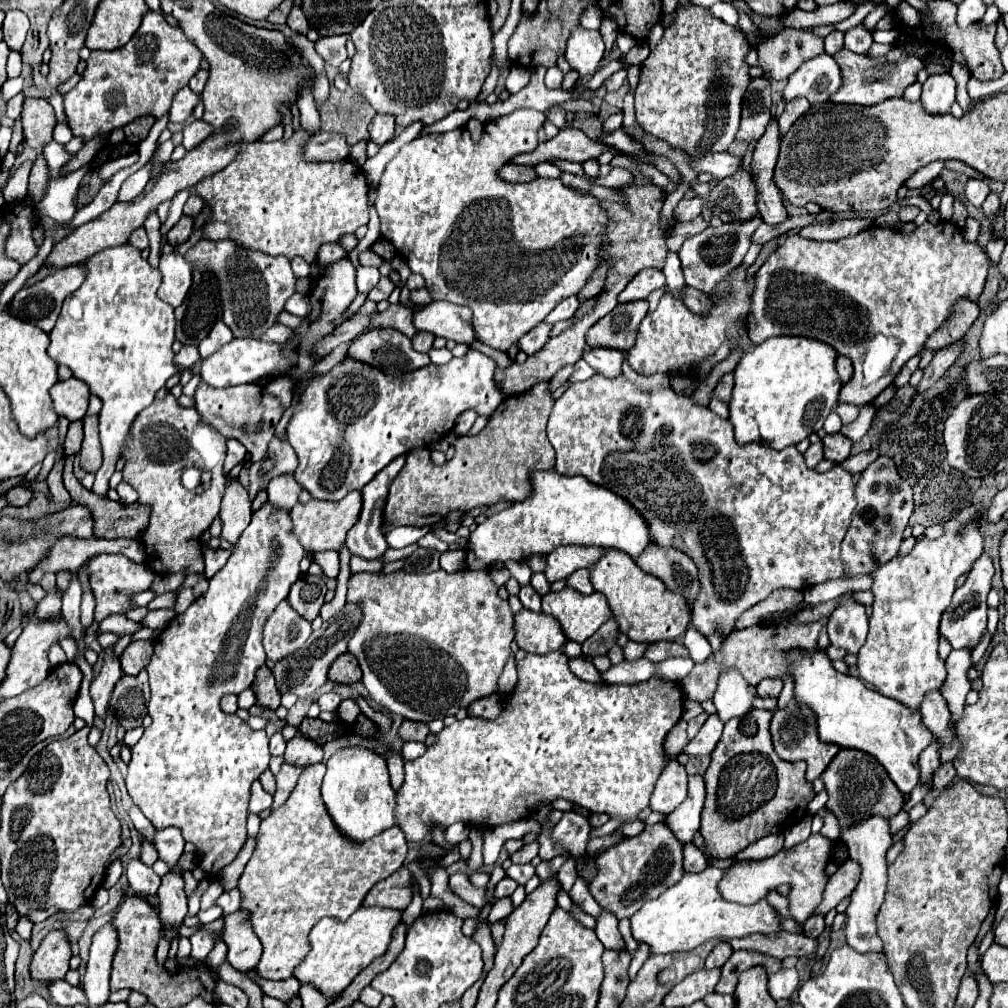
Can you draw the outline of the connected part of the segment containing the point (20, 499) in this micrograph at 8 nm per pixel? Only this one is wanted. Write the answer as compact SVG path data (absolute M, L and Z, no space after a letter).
M16 486L16 488L12 488L12 490L6 494L6 498L8 498L8 502L10 502L12 506L24 506L24 504L30 502L32 490L30 490L28 486Z

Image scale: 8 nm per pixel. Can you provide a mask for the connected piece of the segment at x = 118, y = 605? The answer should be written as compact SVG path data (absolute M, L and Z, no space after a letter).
M96 554L88 560L88 578L90 578L90 588L94 592L96 600L96 622L102 622L110 614L124 614L130 610L130 596L142 590L148 590L156 572L150 570L146 564L136 564L128 560L126 556L118 554Z

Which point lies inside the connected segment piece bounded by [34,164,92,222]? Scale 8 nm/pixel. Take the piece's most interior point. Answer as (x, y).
(58, 203)

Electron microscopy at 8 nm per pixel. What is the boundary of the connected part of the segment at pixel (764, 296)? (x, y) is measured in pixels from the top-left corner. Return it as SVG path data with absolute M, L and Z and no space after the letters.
M924 222L912 234L900 234L898 230L892 230L892 228L884 230L884 228L876 228L874 226L870 230L864 230L864 232L856 234L856 236L842 238L842 240L836 240L836 242L814 242L814 240L806 240L806 238L794 234L794 236L788 236L784 240L784 244L780 244L768 256L768 260L762 264L762 268L756 272L756 288L754 288L750 316L748 316L748 336L750 336L752 344L756 344L756 346L762 344L764 340L772 338L772 336L804 336L804 338L820 340L820 342L832 346L838 354L848 356L852 360L852 366L854 366L852 378L846 384L842 384L838 402L840 404L846 402L846 404L854 404L854 406L864 406L864 404L870 404L884 388L888 388L892 384L892 380L896 378L896 374L900 372L900 368L912 356L916 356L922 350L922 346L928 340L928 336L932 332L936 332L946 322L946 318L954 310L954 304L960 298L968 298L972 302L978 302L978 298L980 298L980 294L984 290L986 276L988 276L988 266L990 266L990 258L988 258L986 250L982 246L978 246L978 242L964 240L962 230L956 224L952 224L952 222L938 222L938 224Z

